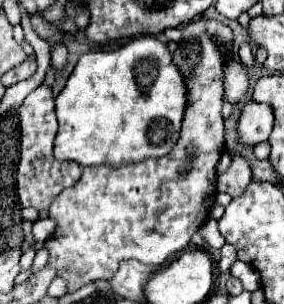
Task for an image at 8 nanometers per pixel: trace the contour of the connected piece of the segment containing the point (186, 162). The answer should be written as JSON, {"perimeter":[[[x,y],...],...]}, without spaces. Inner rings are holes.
{"perimeter":[[[201,18],[191,20],[179,26],[183,32],[177,50],[173,52],[173,62],[179,72],[185,76],[185,86],[189,88],[189,108],[185,108],[185,120],[181,136],[173,150],[163,158],[147,158],[139,164],[127,164],[121,168],[109,166],[91,166],[83,170],[81,180],[65,188],[55,196],[53,204],[47,210],[47,216],[57,222],[55,232],[49,240],[43,242],[43,248],[55,258],[55,268],[63,274],[79,274],[79,288],[91,284],[93,280],[109,280],[117,270],[121,260],[135,258],[141,264],[159,266],[171,254],[183,250],[197,228],[201,228],[213,206],[213,192],[217,196],[217,174],[213,176],[215,164],[221,158],[223,144],[223,76],[225,76],[225,54],[233,48],[233,30],[223,22]]]}

